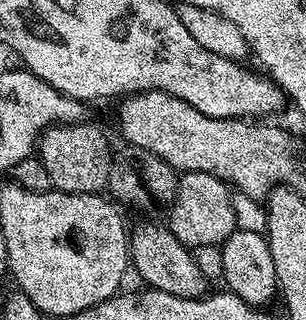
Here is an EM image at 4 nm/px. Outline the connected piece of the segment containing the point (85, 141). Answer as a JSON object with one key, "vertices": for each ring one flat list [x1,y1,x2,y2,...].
{"vertices":[[85,124,53,125,39,138,39,156,56,192,101,193,109,184,109,141,99,126]]}

